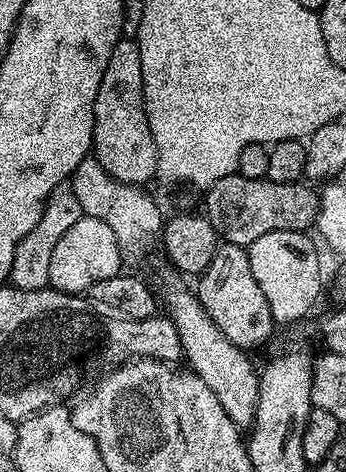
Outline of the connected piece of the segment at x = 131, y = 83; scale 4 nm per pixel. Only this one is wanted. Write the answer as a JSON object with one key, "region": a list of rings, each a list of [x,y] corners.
{"region":[[[121,40],[109,56],[109,68],[101,76],[101,88],[97,88],[97,100],[93,104],[95,140],[93,156],[119,182],[147,184],[156,177],[157,144],[153,144],[153,132],[149,132],[149,120],[143,103],[141,80],[141,52],[138,41]]]}

